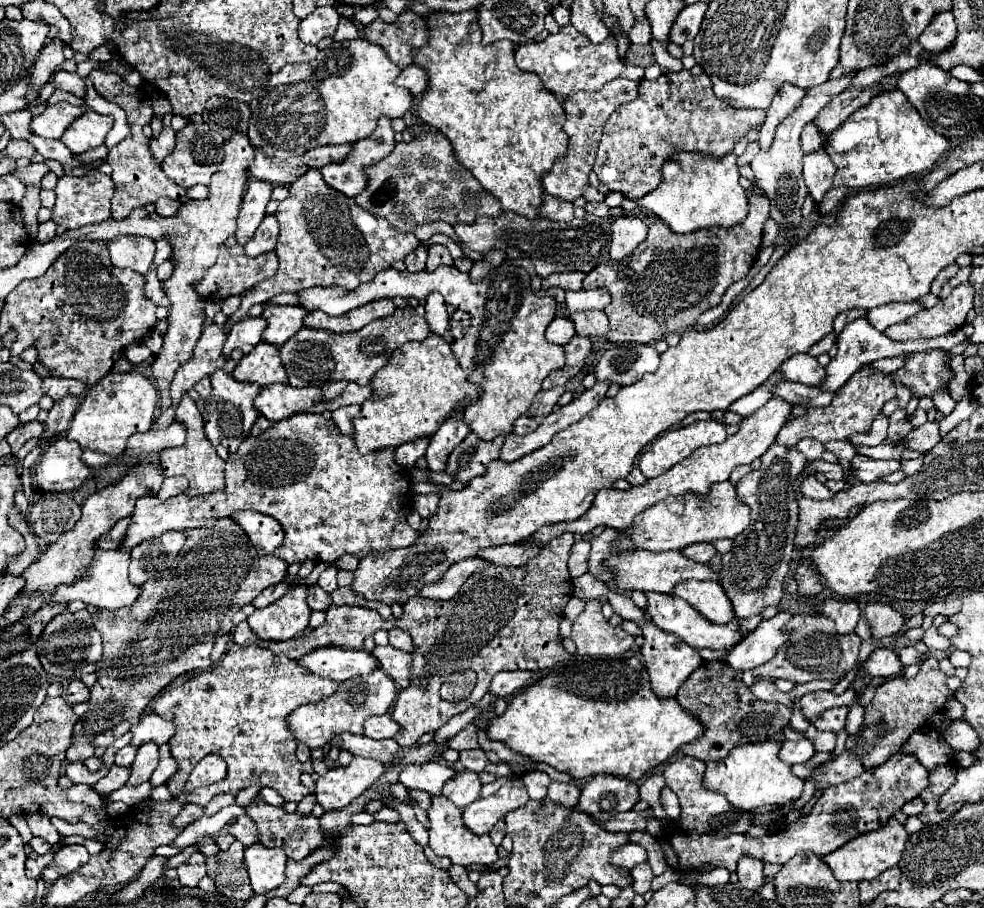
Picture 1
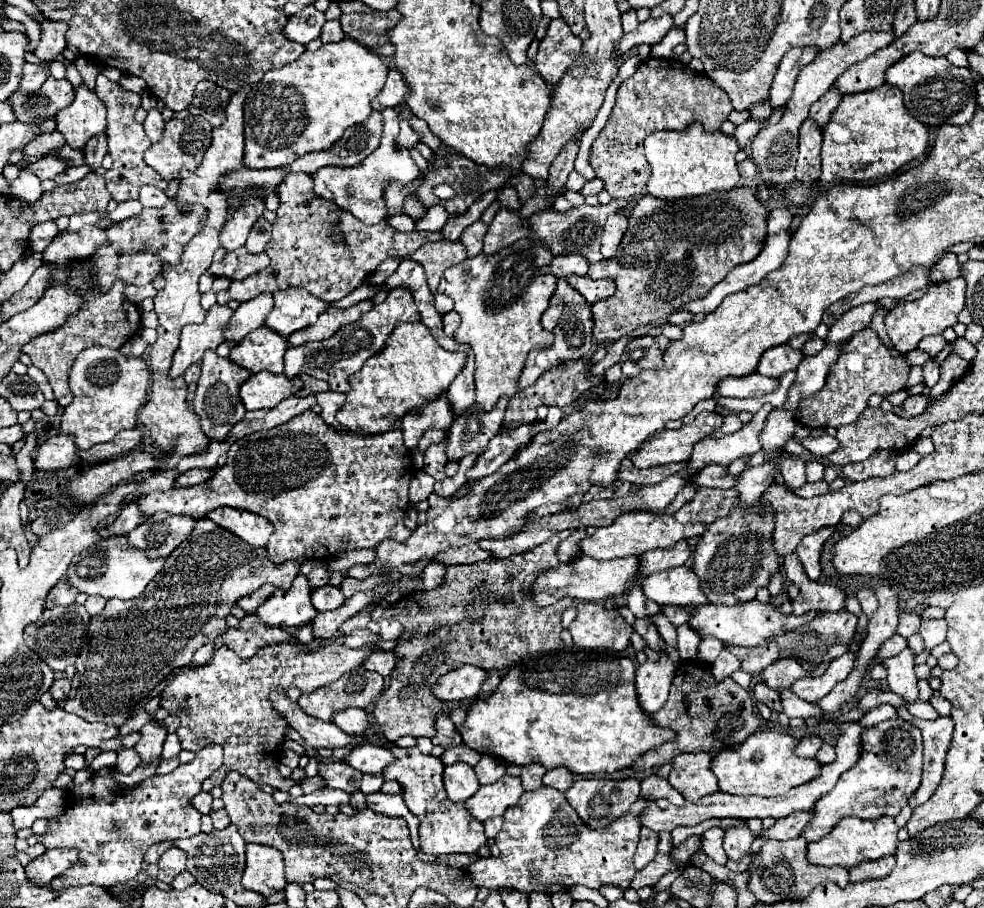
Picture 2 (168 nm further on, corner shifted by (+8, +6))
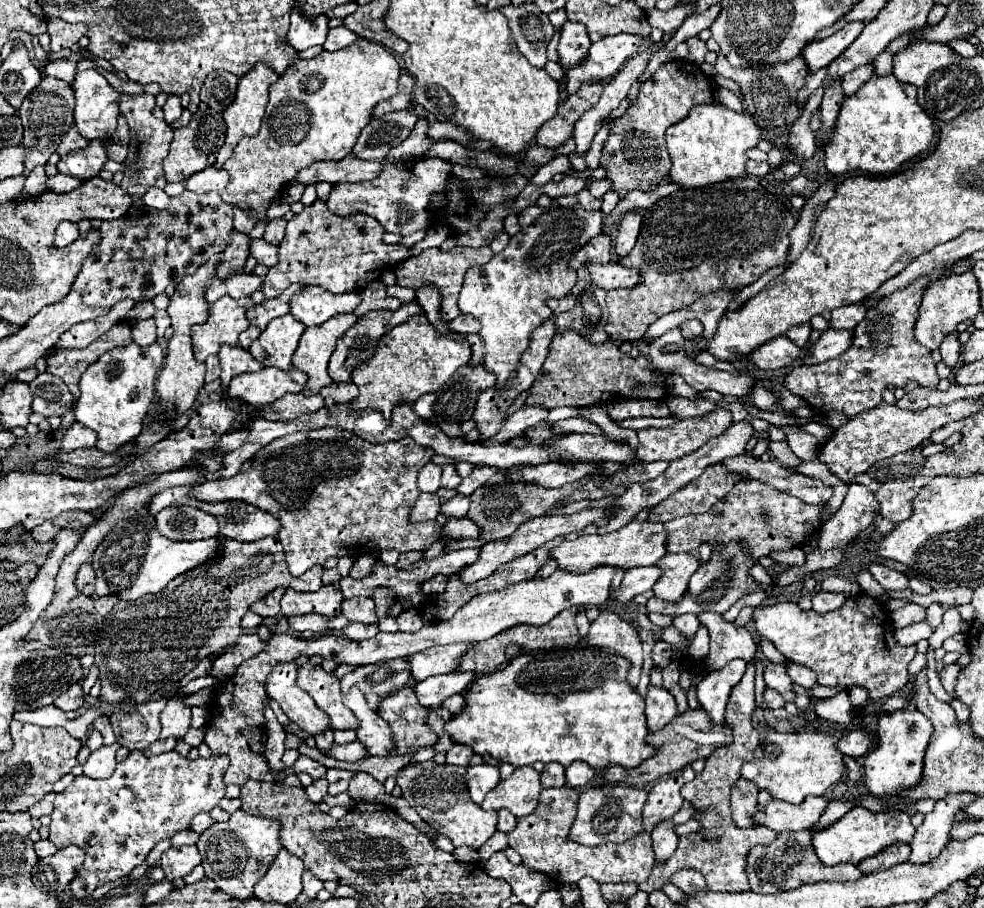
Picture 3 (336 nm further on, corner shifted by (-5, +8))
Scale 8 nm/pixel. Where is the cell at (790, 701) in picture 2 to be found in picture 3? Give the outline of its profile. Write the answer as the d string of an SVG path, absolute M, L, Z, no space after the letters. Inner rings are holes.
M768 663L766 669L764 669L764 681L766 681L766 687L776 689L786 701L794 701L794 697L796 697L794 681L786 675L786 667L784 665Z

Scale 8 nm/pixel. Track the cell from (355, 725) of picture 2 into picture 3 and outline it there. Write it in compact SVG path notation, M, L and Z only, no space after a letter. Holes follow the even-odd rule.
M302 665L298 669L298 685L310 693L316 705L330 717L332 729L358 729L358 719L342 703L338 677L326 673L320 665Z

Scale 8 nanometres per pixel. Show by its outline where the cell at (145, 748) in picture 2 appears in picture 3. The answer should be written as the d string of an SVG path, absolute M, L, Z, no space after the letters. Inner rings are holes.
M170 699L164 711L160 713L160 723L162 723L160 739L168 737L182 739L190 729L190 707L186 707L182 699Z

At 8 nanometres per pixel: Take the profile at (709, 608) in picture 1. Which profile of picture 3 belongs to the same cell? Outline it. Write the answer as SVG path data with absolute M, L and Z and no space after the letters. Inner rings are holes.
M666 553L658 561L658 567L662 567L664 573L652 587L654 595L664 601L678 601L678 599L682 599L682 595L686 595L688 581L690 581L692 573L700 567L700 563L690 553L678 553L678 555Z

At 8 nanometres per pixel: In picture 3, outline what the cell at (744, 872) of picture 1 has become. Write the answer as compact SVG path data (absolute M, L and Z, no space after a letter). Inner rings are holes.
M742 777L734 783L734 787L732 787L732 817L738 827L742 827L742 829L758 827L758 823L754 823L754 811L758 809L756 797L758 797L758 789L754 783L750 783Z

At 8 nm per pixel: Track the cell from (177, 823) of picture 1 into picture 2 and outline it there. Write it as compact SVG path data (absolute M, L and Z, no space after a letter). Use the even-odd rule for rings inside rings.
M199 793L193 797L193 805L199 813L211 813L211 803L213 803L213 797L209 793Z

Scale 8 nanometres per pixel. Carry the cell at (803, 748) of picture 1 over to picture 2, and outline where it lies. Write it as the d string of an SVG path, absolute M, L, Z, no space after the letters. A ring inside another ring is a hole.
M805 737L805 739L799 743L799 747L797 747L797 755L799 755L799 757L815 757L823 743L825 743L825 741L823 741L821 737Z

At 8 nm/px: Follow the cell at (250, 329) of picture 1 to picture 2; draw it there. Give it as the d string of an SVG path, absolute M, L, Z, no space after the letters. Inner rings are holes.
M261 293L259 297L241 303L233 313L229 327L225 329L225 339L239 343L247 333L263 325L271 309L273 309L273 293Z

